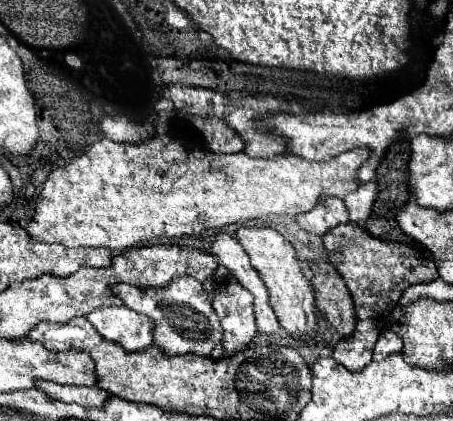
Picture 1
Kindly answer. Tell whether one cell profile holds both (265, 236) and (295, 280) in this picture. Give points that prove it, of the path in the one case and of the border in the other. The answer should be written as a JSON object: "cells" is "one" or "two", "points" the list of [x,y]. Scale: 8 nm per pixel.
{"cells":"one","points":[[289,252]]}

